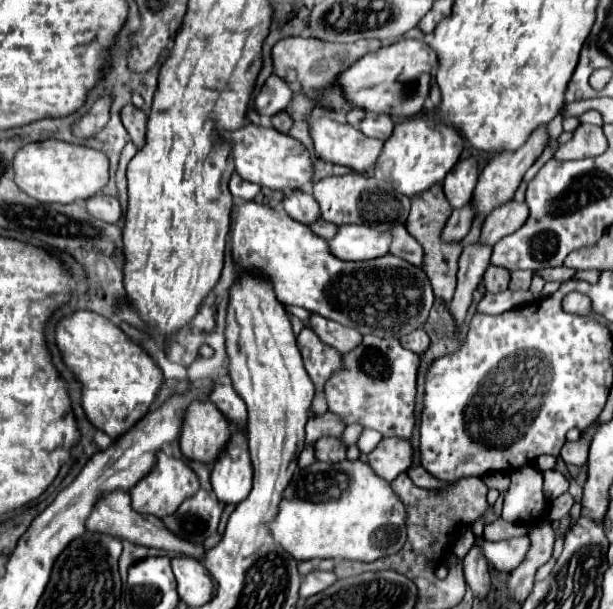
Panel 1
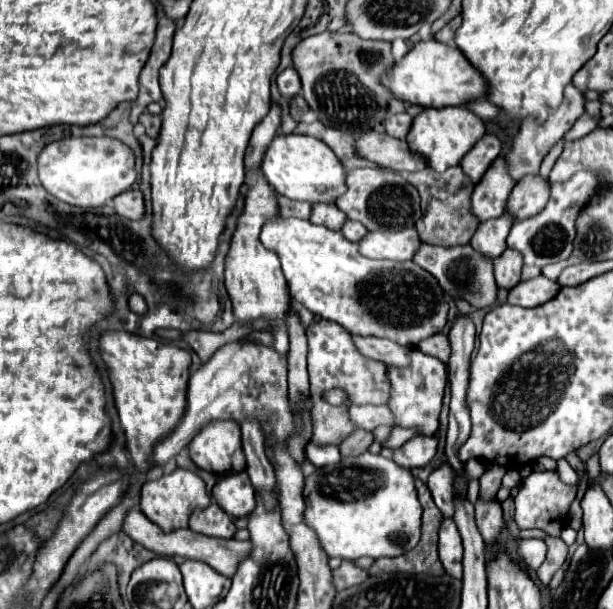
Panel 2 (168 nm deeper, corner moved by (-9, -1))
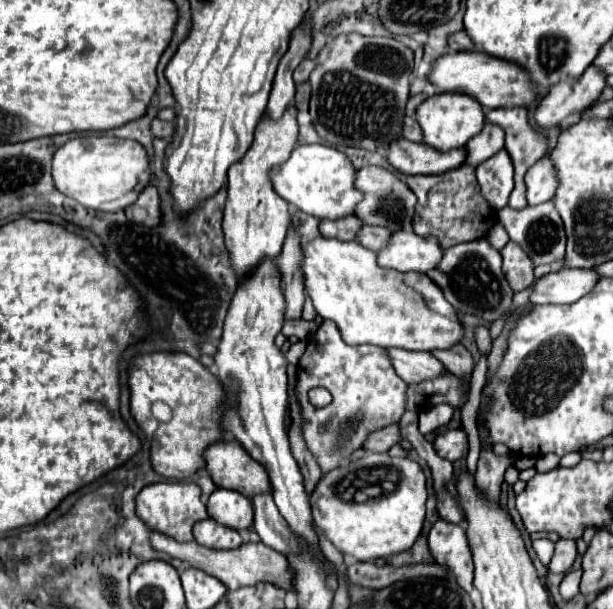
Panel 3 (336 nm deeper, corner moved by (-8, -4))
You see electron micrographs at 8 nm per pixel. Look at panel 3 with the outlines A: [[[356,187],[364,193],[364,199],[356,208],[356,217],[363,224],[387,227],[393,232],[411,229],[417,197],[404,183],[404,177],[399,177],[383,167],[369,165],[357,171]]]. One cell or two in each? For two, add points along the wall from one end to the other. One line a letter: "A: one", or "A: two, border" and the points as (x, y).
A: one

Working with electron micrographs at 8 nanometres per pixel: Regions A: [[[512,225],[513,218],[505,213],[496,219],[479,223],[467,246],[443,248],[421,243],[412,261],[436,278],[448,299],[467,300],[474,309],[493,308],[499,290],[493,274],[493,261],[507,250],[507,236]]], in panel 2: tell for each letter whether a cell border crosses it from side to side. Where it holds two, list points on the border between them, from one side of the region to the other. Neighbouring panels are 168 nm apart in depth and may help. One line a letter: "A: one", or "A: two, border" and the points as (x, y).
A: two, border (470, 243), (469, 245), (473, 249), (486, 259), (492, 261)

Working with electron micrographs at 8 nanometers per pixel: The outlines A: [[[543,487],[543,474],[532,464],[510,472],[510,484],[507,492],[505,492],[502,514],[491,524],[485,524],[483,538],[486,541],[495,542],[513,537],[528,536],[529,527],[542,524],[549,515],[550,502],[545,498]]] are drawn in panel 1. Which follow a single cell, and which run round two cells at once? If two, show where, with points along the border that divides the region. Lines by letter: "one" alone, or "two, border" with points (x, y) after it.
A: two, border (500, 518), (514, 523), (523, 523), (528, 527)

